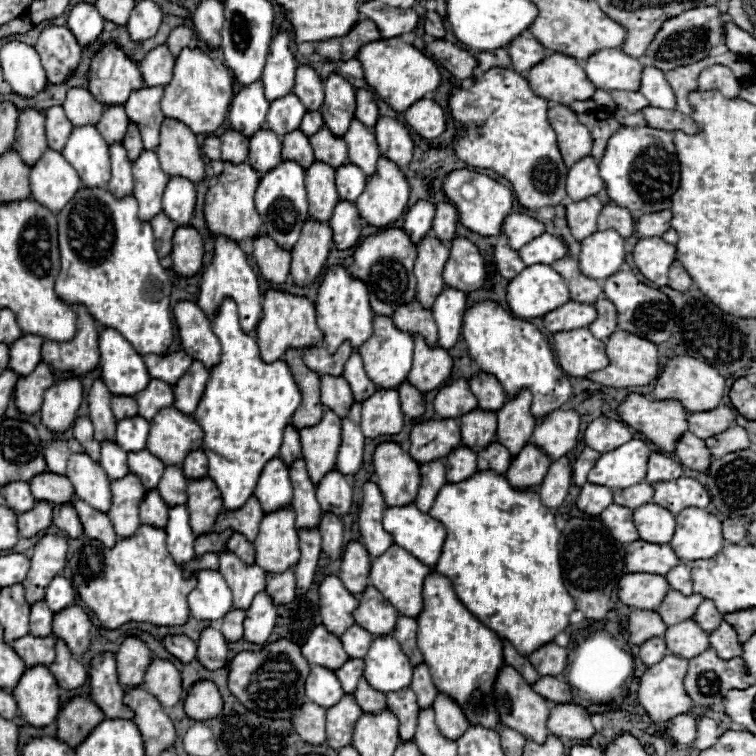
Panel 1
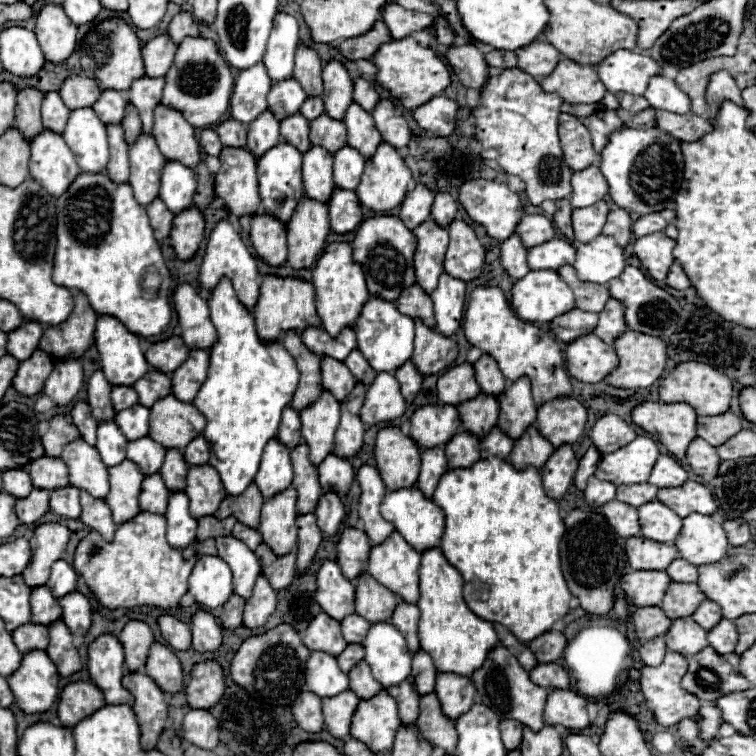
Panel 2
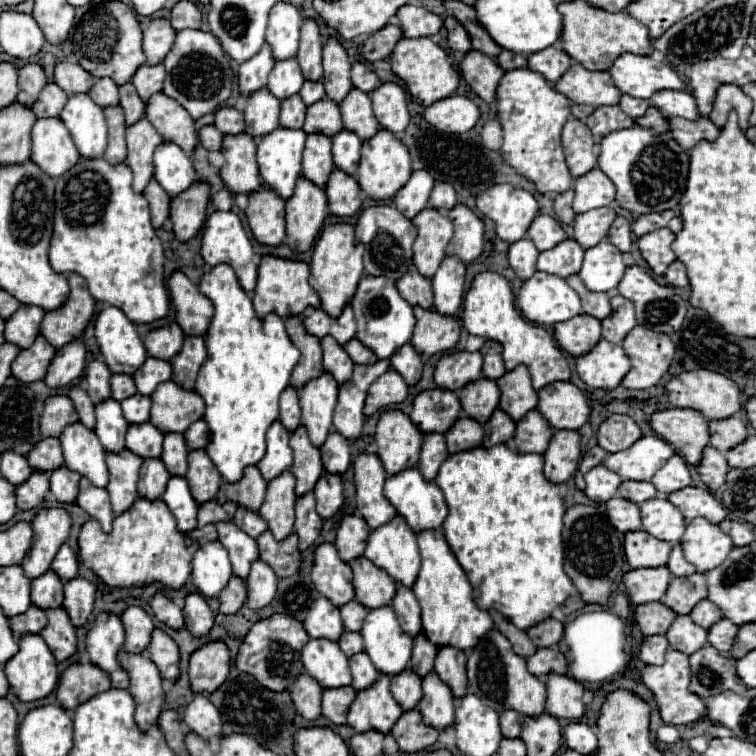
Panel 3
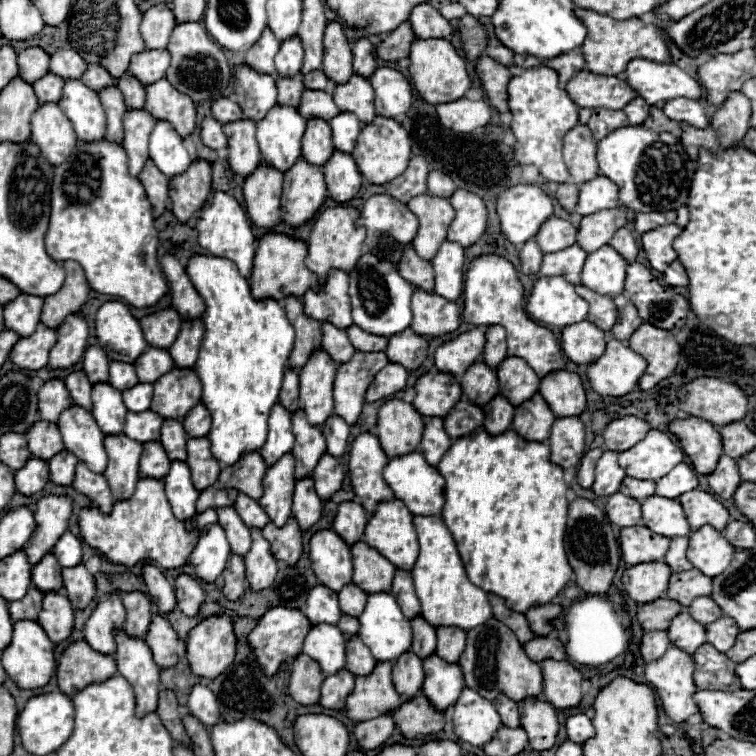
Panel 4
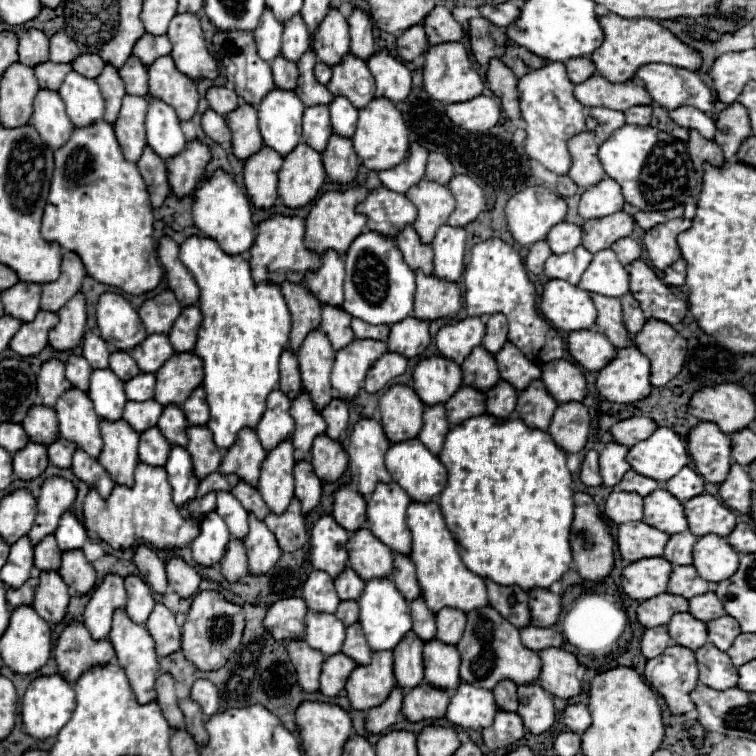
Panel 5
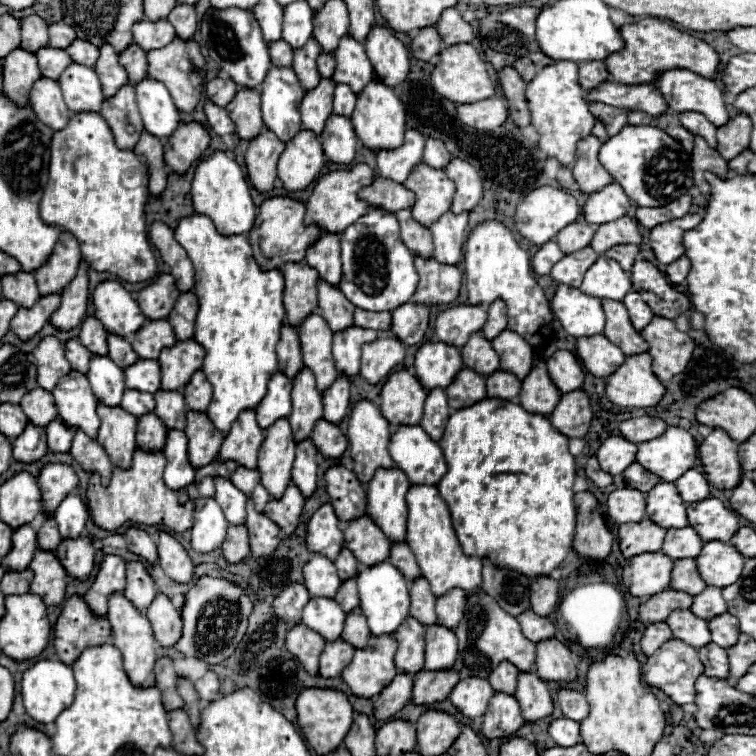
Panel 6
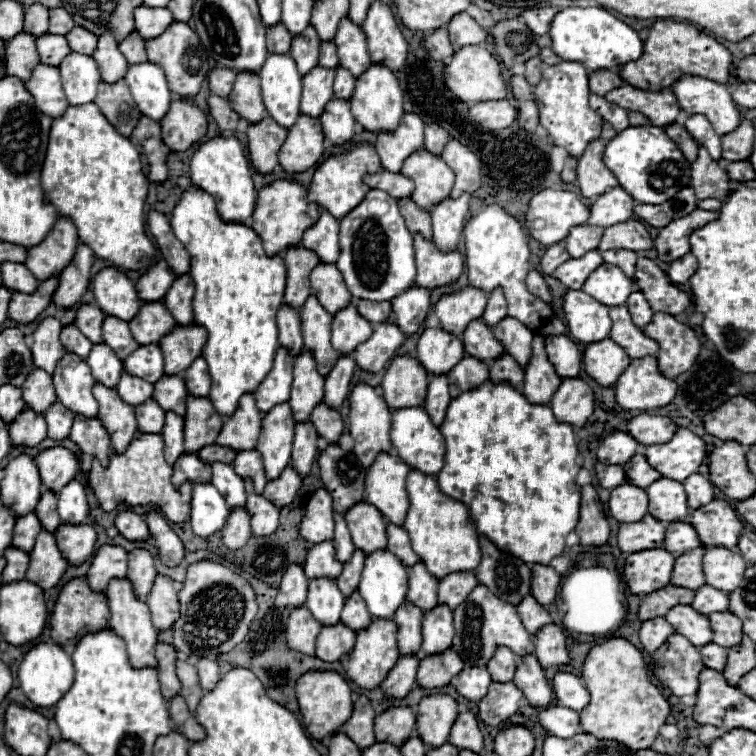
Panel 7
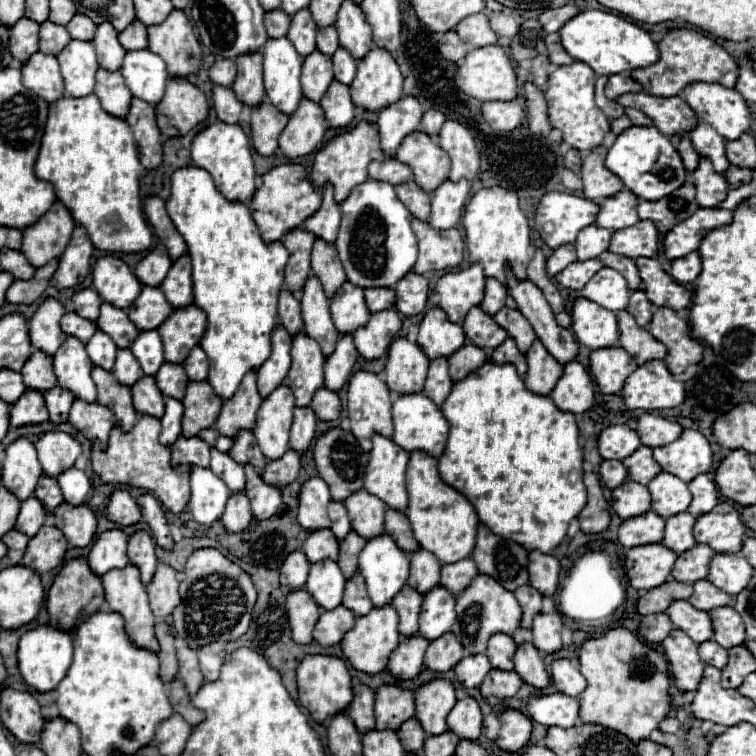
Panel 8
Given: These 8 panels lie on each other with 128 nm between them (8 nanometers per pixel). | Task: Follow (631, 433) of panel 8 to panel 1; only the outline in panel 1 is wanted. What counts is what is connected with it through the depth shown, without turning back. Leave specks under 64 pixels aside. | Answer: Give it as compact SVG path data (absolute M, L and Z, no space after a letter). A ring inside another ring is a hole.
M586 482L580 490L580 496L578 496L578 508L586 514L600 514L606 506L612 504L612 498L614 498L614 492L600 486L600 484L592 484L592 482Z

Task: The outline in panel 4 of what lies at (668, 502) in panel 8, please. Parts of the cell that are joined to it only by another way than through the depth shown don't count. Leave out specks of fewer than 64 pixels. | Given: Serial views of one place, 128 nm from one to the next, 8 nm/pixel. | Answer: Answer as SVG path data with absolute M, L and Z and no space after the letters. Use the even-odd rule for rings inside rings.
M656 494L642 502L642 524L668 538L690 534L690 526L680 502Z

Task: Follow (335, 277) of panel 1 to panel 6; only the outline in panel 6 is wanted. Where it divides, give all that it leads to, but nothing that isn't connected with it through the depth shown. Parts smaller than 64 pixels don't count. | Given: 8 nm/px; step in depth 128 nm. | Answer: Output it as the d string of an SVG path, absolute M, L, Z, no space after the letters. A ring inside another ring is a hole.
M354 164L344 170L332 170L320 176L314 184L314 190L306 202L306 224L318 224L328 232L344 232L352 222L356 222L362 214L366 214L368 204L358 198L358 190L372 184L374 172L368 164Z

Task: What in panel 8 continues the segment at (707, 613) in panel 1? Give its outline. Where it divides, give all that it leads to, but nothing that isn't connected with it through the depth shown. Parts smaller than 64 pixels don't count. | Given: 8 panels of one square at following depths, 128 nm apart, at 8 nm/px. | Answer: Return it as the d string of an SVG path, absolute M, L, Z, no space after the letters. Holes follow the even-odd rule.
M706 578L704 580L698 580L694 584L694 592L692 592L692 596L688 600L692 602L692 606L696 606L700 610L706 610L706 612L712 610L712 608L718 608L718 606L734 604L734 598L730 594L722 592L720 588L716 588Z

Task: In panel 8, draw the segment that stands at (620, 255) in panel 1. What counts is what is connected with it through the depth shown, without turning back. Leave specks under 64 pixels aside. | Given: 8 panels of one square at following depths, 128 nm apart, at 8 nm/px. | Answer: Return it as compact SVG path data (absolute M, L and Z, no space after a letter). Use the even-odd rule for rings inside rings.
M602 268L596 276L592 276L592 280L580 290L580 294L612 312L626 310L630 298L626 278L612 268Z

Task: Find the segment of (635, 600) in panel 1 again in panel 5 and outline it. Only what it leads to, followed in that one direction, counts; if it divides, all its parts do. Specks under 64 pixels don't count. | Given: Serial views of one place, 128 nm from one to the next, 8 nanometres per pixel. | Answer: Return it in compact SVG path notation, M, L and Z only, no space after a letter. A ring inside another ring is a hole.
M644 558L628 564L622 570L622 590L634 600L650 600L668 592L672 564L664 558Z

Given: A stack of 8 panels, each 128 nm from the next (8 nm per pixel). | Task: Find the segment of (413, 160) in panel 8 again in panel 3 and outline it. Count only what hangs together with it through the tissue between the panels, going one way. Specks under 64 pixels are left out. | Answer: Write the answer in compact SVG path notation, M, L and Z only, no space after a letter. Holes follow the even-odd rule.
M432 206L418 212L412 222L418 226L418 238L414 240L414 264L418 272L432 278L446 256L444 250L454 232L452 222L444 212Z

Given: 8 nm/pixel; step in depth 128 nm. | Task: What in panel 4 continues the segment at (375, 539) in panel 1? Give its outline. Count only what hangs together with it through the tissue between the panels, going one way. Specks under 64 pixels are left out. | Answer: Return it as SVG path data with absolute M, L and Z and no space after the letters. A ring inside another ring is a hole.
M362 432L354 438L348 452L348 472L356 502L368 512L374 512L380 500L392 500L394 492L386 484L382 470L388 464L378 436L372 432Z

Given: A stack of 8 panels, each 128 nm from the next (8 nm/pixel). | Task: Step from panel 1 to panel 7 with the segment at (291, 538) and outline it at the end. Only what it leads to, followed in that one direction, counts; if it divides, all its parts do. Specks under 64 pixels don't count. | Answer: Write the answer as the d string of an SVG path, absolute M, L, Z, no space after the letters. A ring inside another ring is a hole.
M288 402L278 404L272 412L262 418L262 432L258 436L258 452L264 460L264 470L270 480L278 478L280 472L290 464L294 440L294 420Z

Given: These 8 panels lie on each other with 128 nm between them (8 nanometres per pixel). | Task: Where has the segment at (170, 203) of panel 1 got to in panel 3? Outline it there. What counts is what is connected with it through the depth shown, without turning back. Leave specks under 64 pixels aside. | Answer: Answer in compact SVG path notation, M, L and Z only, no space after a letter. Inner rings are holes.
M162 142L160 148L156 148L154 168L154 178L160 182L170 198L184 192L198 178L190 156L174 142Z

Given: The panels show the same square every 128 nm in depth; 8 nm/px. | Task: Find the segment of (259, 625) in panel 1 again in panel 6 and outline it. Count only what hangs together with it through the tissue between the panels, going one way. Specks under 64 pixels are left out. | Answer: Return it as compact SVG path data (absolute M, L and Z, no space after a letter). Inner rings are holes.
M248 502L246 526L250 532L250 552L252 556L268 556L280 544L280 528L266 514L256 512L254 504Z

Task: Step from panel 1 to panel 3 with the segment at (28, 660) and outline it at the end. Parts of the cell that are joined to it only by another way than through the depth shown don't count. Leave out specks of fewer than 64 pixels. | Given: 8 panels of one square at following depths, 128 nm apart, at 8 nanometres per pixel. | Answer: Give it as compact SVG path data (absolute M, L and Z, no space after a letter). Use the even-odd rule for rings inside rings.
M30 606L26 612L10 618L10 626L12 626L12 630L14 630L16 636L20 636L24 632L36 632L36 634L40 634L40 630L44 628L44 624L46 624L46 614L38 606Z

